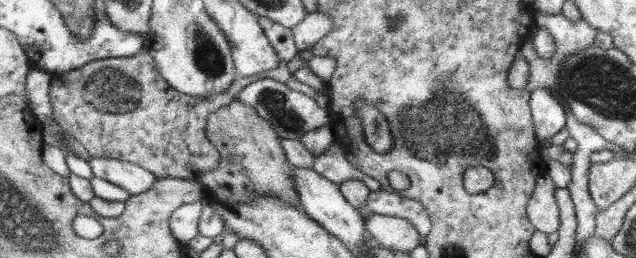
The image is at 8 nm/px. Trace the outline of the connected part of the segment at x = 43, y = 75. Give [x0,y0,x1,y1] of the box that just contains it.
[26,66,52,123]

